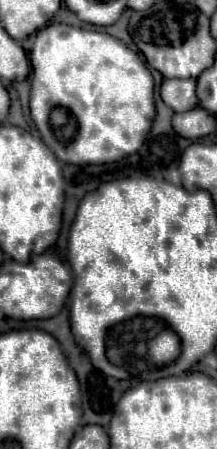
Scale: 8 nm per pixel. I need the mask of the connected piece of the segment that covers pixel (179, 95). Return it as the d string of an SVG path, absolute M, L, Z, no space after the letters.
M181 78L163 80L161 98L175 112L185 112L185 110L191 110L191 108L199 106L195 88L197 88L197 80L193 80L193 78L187 78L187 80L181 80Z

